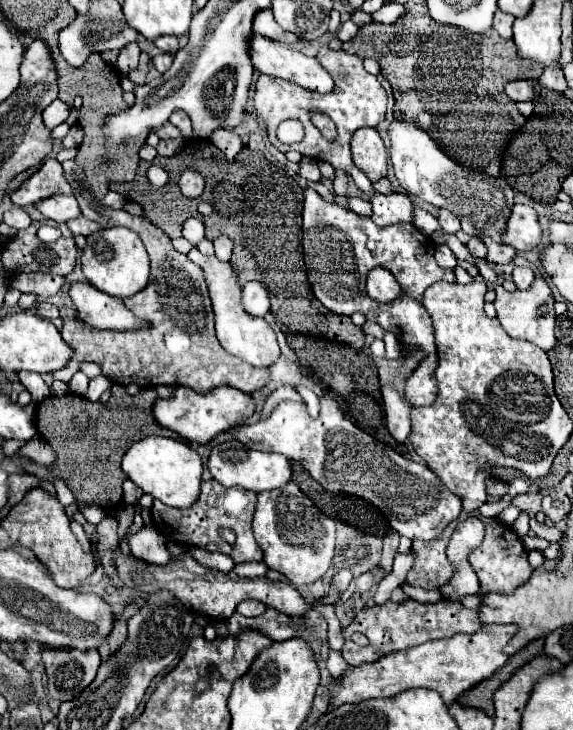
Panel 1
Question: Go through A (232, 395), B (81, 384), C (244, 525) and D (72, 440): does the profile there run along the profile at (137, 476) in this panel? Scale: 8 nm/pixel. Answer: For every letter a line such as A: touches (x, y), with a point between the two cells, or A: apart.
A: touches (185, 441)
B: apart
C: touches (178, 507)
D: touches (135, 442)

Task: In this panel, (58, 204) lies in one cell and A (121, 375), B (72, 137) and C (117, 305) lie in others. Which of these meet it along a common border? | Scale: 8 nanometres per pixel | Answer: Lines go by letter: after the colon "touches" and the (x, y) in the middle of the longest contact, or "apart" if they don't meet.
A: touches (78, 204)
B: apart
C: apart

